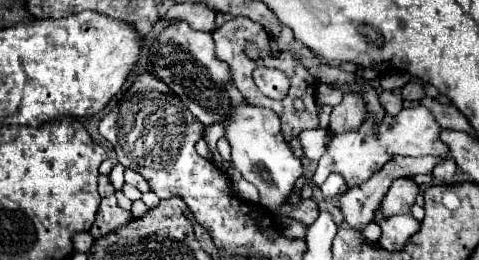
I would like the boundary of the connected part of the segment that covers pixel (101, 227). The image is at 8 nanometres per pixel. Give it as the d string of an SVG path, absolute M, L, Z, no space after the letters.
M99 175L99 193L101 193L101 207L99 207L99 213L97 213L93 227L89 231L95 239L109 235L111 231L127 225L133 219L133 215L129 211L123 211L117 205L115 187L111 185L109 175Z

